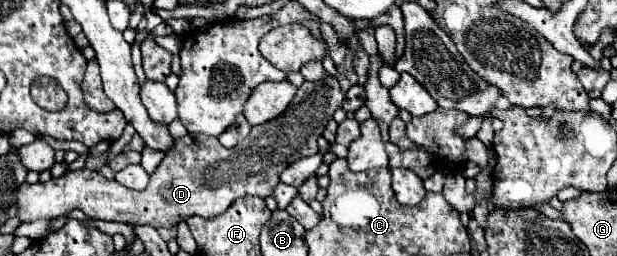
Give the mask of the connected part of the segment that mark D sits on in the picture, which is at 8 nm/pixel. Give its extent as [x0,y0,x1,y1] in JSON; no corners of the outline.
[17,72,345,228]

